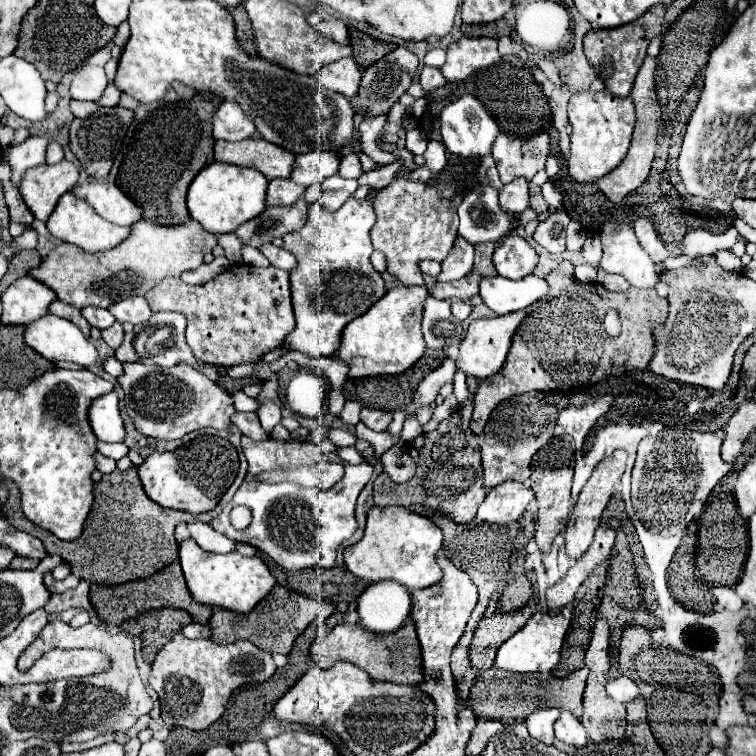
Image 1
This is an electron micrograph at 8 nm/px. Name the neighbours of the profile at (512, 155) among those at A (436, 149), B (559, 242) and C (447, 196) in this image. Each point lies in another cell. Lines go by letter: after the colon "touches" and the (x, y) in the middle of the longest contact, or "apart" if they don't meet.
A: apart
B: apart
C: apart

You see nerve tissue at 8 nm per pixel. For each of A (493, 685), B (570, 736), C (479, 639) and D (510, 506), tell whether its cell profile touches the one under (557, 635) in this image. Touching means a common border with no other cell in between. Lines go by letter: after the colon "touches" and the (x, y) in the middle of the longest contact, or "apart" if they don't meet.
A: touches (530, 672)
B: apart
C: touches (510, 637)
D: apart

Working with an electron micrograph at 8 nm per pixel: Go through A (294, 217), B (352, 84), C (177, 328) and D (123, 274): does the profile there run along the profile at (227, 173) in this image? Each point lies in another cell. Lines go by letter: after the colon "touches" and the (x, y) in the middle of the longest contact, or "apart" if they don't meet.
A: touches (251, 219)
B: apart
C: apart
D: touches (203, 228)

